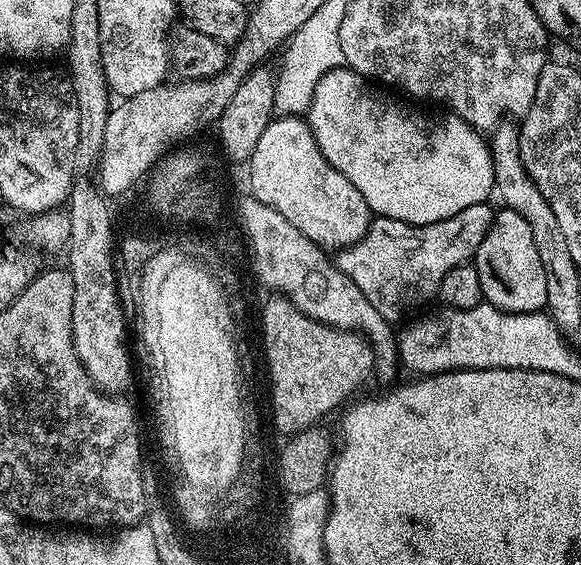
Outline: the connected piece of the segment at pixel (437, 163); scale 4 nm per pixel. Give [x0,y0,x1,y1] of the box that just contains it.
[308,65,495,227]

